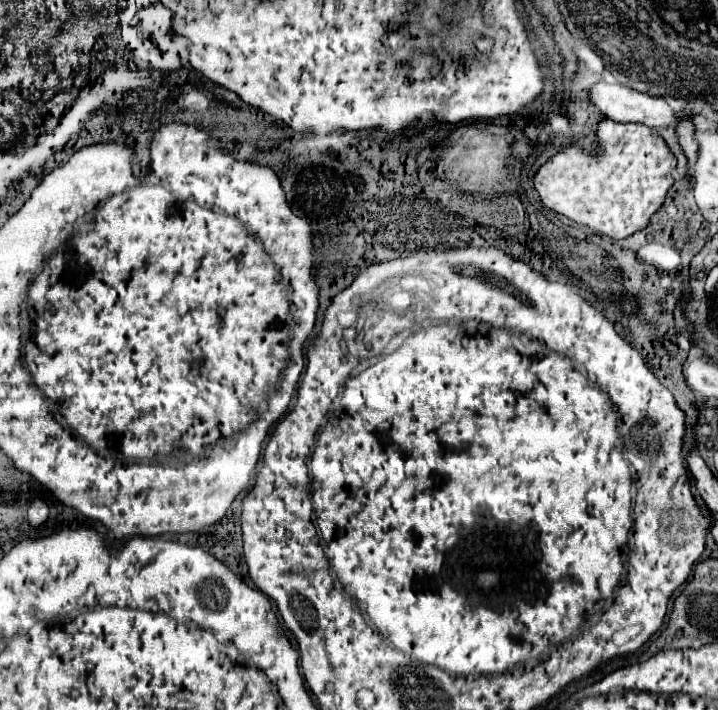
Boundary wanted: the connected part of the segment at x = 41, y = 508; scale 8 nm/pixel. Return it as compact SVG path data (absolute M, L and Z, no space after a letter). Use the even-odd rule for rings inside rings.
M32 500L28 506L28 522L32 526L40 526L48 520L48 504L44 500Z

